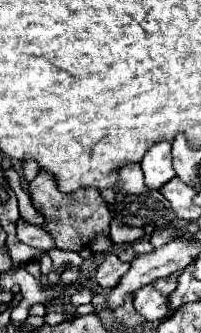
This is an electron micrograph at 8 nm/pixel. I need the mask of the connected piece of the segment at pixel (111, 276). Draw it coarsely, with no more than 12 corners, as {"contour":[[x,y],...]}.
{"contour":[[114,253],[96,269],[96,281],[102,287],[116,287],[130,263]]}

